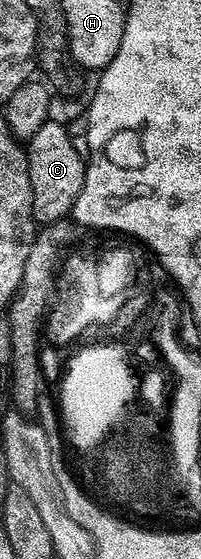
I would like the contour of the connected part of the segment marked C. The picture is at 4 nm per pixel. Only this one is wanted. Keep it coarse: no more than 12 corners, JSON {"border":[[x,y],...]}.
{"border":[[47,119],[28,142],[32,215],[65,220],[86,160],[65,123]]}

